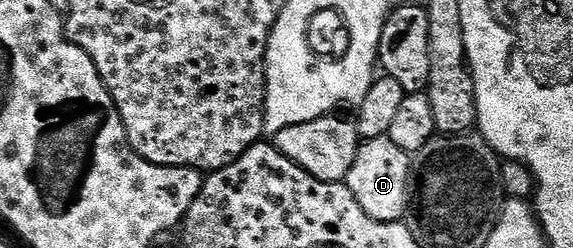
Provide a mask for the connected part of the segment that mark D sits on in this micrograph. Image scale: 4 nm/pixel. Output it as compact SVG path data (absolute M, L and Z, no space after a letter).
M388 135L364 140L358 146L355 165L351 165L349 170L347 186L351 189L351 193L355 193L355 201L359 201L359 205L363 205L363 213L367 213L367 217L375 217L375 221L383 221L384 223L396 223L404 220L405 213L409 210L410 166L410 152L399 149L399 145L395 145L395 141L391 141Z

